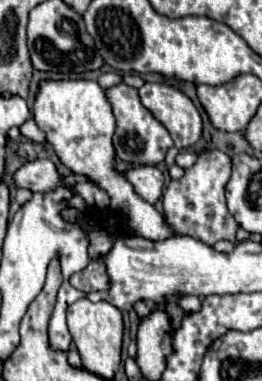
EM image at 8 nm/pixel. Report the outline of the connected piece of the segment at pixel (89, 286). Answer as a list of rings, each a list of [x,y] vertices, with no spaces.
[[[91,261],[91,265],[87,265],[87,269],[75,273],[71,277],[71,285],[83,293],[91,293],[91,291],[105,291],[109,289],[109,281],[107,281],[107,271],[103,269],[103,265],[99,265],[99,261]]]

